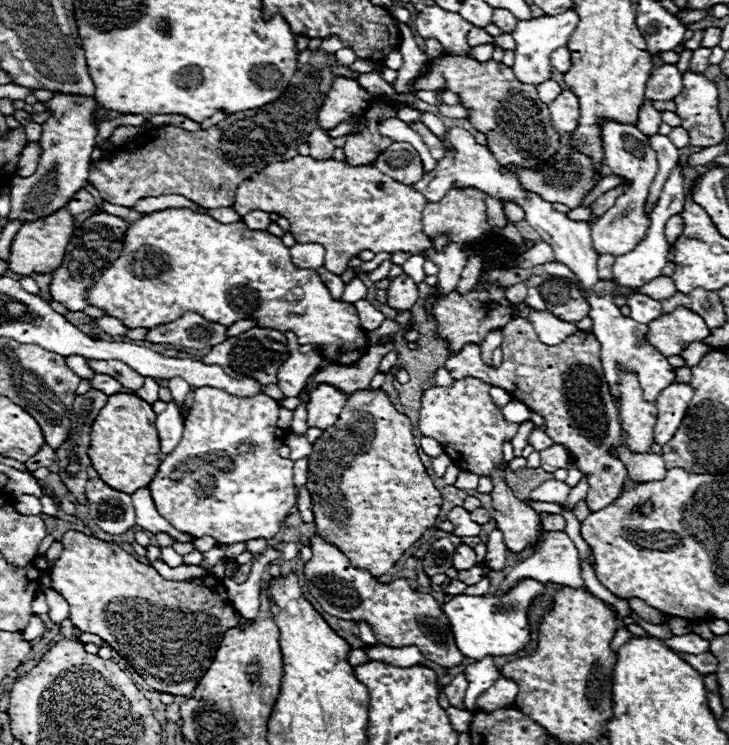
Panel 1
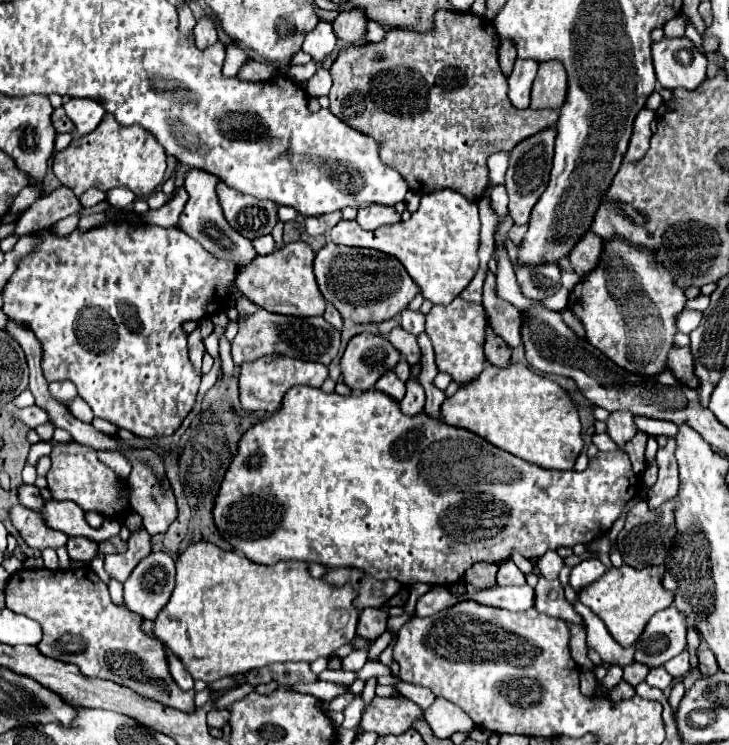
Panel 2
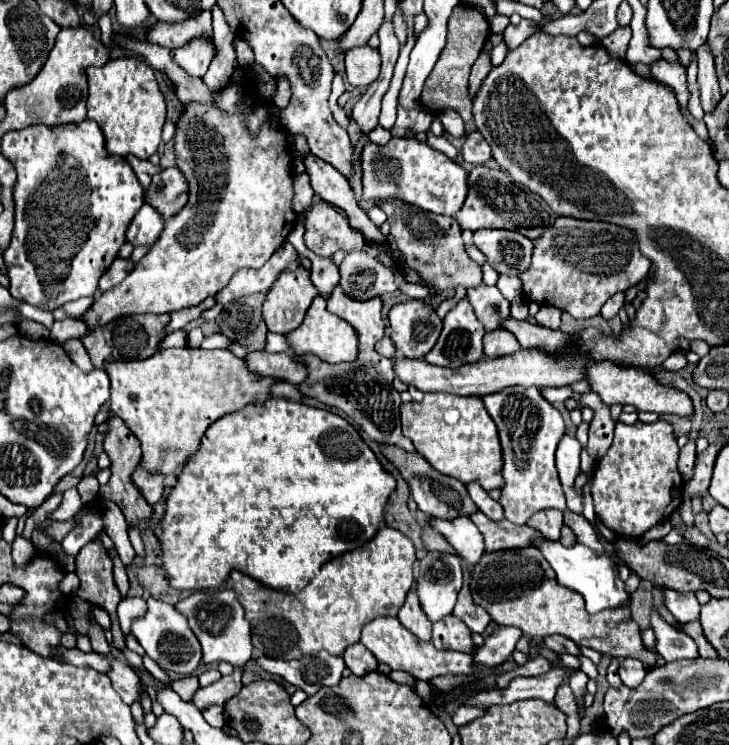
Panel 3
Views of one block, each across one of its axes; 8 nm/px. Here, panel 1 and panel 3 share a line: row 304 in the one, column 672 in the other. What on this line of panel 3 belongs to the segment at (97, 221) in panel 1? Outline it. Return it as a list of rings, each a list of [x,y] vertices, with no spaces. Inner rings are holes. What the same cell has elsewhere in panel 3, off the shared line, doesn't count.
[[[658,60],[656,64],[650,66],[652,74],[656,80],[672,86],[672,90],[676,92],[676,98],[682,106],[688,104],[688,86],[686,86],[686,68],[682,64],[670,64],[666,60]]]

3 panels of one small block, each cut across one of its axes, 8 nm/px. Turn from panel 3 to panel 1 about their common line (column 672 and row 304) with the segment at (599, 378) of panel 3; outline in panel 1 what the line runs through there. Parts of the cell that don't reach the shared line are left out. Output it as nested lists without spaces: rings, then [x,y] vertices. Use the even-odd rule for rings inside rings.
[[[402,274],[390,282],[390,288],[388,288],[388,306],[390,308],[410,310],[418,298],[420,298],[418,284],[410,276]]]

